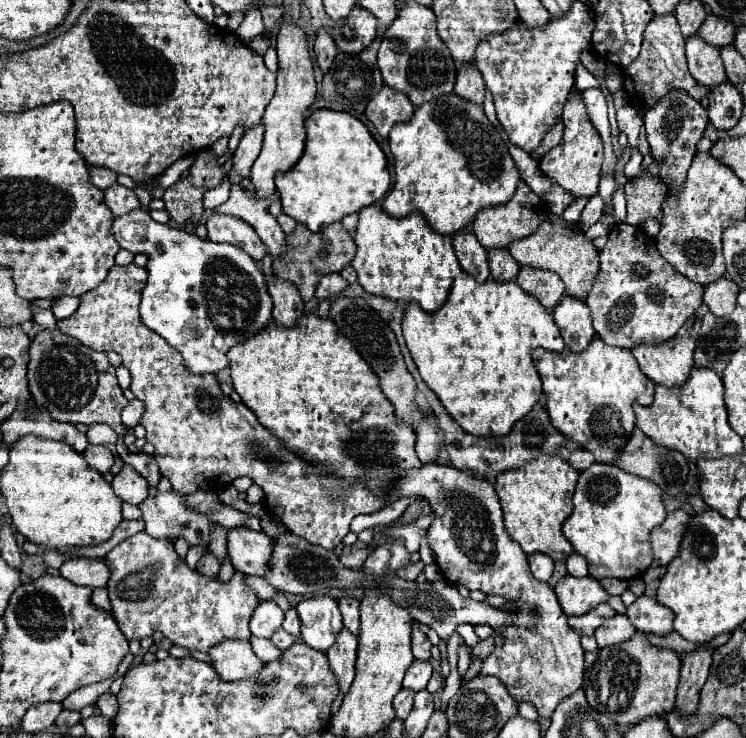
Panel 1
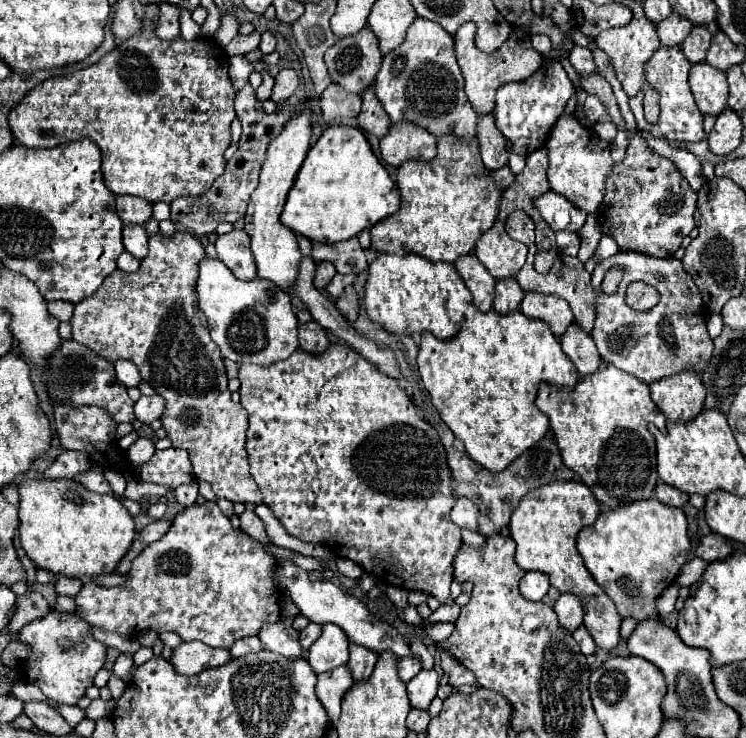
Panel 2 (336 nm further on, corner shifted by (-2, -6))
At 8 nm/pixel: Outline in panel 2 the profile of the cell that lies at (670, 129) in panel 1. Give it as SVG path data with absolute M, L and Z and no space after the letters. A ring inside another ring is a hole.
M610 99L604 105L616 127L624 129L628 137L628 149L626 157L620 163L614 163L606 179L604 201L596 211L602 235L610 235L618 243L620 251L638 251L652 257L672 257L680 249L682 239L694 229L696 193L690 189L672 161L654 153L638 131L626 131L626 121L622 119L616 99Z

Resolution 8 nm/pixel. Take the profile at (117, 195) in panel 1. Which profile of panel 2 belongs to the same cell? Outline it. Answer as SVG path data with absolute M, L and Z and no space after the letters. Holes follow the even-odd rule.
M124 225L122 231L124 237L124 247L128 253L132 253L138 261L142 261L148 255L148 235L144 227L138 225Z

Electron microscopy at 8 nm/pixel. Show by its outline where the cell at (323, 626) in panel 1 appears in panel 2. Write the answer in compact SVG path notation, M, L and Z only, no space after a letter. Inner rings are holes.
M322 625L322 637L310 647L308 663L316 673L332 671L348 663L348 637L338 625Z

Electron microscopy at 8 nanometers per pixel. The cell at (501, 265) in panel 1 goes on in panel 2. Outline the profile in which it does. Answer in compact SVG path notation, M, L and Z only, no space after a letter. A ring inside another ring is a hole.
M502 279L496 283L496 297L494 297L494 311L500 315L518 311L522 303L524 291L518 287L516 279Z

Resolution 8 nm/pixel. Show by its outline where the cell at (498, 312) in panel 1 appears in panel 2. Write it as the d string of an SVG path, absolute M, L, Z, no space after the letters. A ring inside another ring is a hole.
M474 307L466 311L466 323L456 337L440 341L428 331L422 333L418 369L442 421L464 443L468 457L492 473L504 471L516 457L534 447L548 433L548 417L538 411L534 403L540 383L548 383L558 389L574 389L580 379L576 367L570 359L566 359L560 341L554 337L550 327L546 327L546 323L528 319L520 311L514 311L514 315L496 315L496 311L482 313Z

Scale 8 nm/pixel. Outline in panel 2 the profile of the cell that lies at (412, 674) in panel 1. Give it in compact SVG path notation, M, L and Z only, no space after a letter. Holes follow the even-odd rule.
M422 669L406 687L408 687L410 705L416 709L428 709L438 691L438 673L434 669L430 671Z

